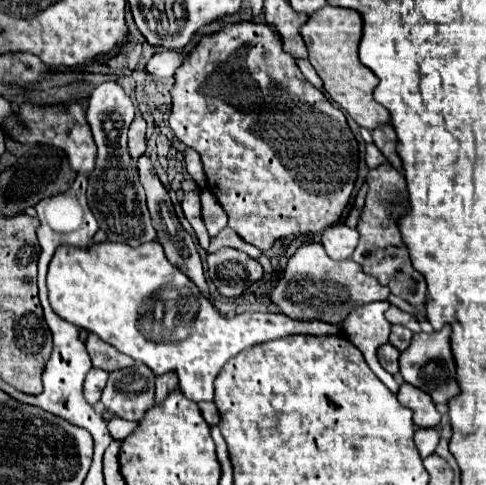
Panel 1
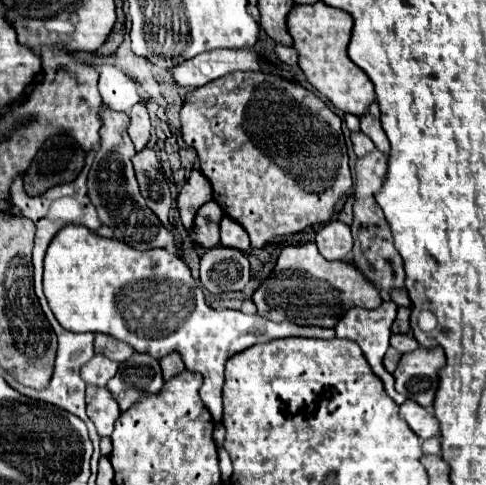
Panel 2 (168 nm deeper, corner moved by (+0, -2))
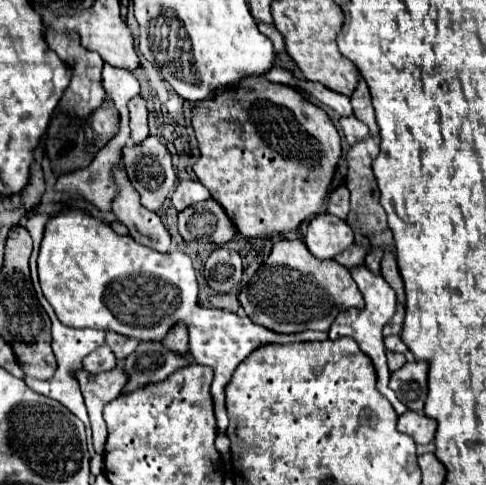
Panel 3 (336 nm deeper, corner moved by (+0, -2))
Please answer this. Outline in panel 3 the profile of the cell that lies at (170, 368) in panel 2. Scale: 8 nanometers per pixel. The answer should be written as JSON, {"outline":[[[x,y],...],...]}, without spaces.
{"outline":[[[175,323],[175,327],[171,327],[171,331],[165,335],[163,345],[175,353],[185,355],[189,351],[187,347],[189,339],[187,339],[187,327],[183,327],[183,323]]]}

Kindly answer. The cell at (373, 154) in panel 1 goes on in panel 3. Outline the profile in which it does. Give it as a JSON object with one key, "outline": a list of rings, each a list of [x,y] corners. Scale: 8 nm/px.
{"outline":[[[349,115],[349,117],[341,117],[339,123],[341,123],[343,135],[345,135],[345,139],[347,139],[349,145],[353,145],[353,143],[357,143],[357,141],[361,141],[361,139],[365,139],[365,137],[369,135],[367,125],[361,123],[359,119],[355,119],[353,115]]]}

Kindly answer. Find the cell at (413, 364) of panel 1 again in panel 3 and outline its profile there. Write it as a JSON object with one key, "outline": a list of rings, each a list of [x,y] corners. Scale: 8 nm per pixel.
{"outline":[[[407,361],[399,371],[391,373],[389,387],[397,393],[397,399],[415,413],[423,413],[427,397],[427,371],[429,365],[425,361]]]}

